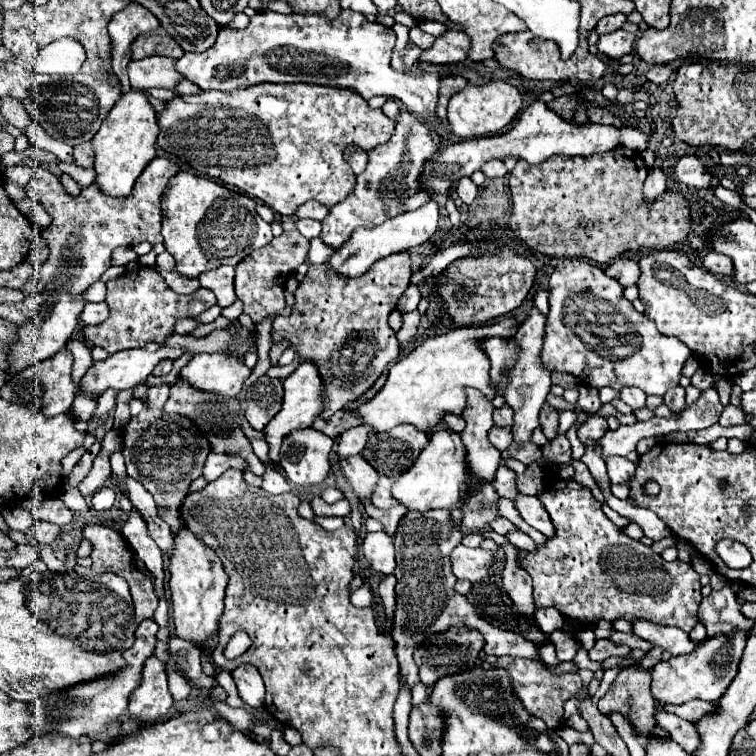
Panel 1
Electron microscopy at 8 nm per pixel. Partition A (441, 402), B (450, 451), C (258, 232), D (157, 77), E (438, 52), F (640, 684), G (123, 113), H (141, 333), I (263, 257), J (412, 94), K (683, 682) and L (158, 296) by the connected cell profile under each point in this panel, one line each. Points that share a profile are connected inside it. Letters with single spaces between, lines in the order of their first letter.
A
B
C
D
E
F
G
H L
I
J
K

